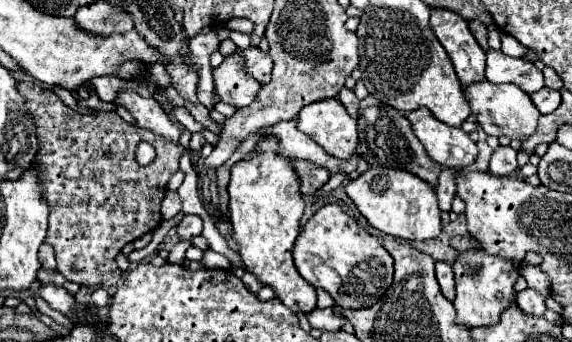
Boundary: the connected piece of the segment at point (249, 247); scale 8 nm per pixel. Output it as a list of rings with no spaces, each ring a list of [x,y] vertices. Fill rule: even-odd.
[[[275,135],[265,137],[257,145],[255,157],[239,161],[231,169],[229,181],[229,223],[231,237],[237,241],[245,271],[253,273],[261,285],[275,291],[275,297],[287,305],[293,313],[307,313],[315,307],[315,287],[309,285],[297,271],[291,257],[293,243],[299,235],[299,219],[305,209],[305,201],[299,193],[299,177],[291,167],[289,157],[277,155],[279,139]]]

